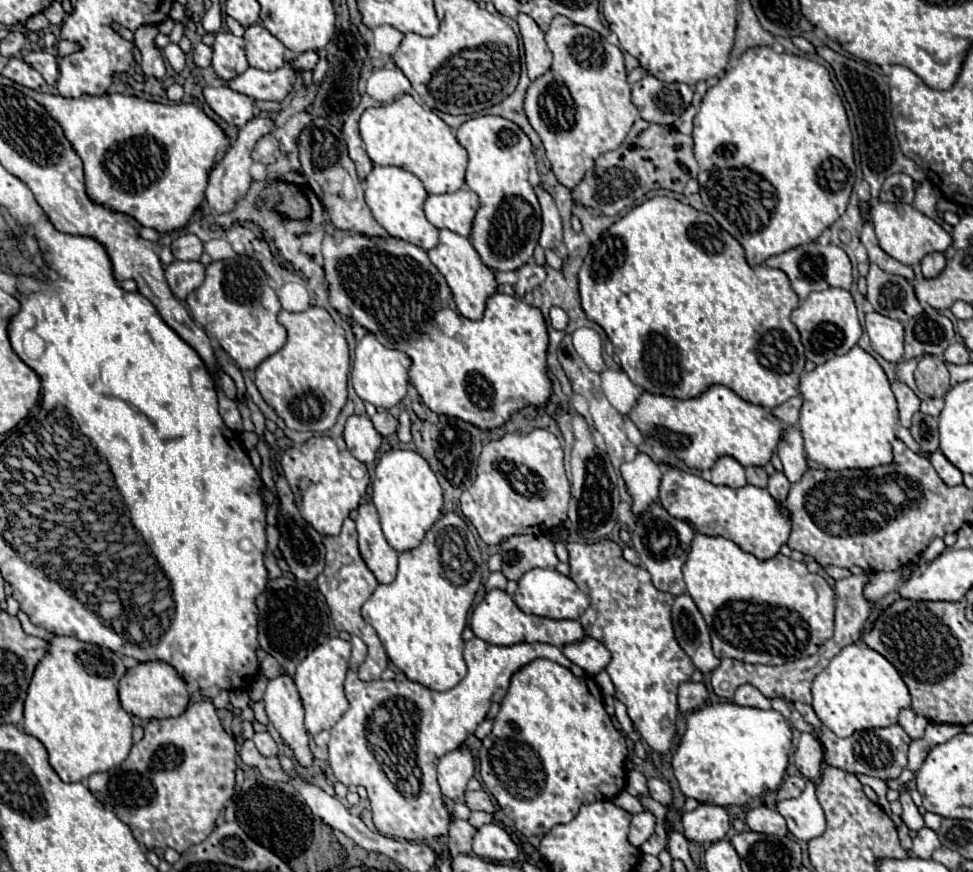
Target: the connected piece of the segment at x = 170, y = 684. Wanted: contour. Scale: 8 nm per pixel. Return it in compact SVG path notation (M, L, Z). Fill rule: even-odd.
M142 662L136 668L128 670L120 680L120 704L128 714L138 718L170 718L186 712L186 704L190 704L190 694L186 690L186 682L174 672L174 668L166 662Z

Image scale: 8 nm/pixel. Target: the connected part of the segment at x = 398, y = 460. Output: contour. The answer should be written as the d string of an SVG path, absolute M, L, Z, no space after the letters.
M392 450L386 452L376 466L376 476L372 482L374 496L372 502L378 510L380 524L388 544L398 552L406 552L406 548L418 548L422 544L422 536L434 526L434 520L442 516L442 488L430 470L428 462L412 452L412 450Z

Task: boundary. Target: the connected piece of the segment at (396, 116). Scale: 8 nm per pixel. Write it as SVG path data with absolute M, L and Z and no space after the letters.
M410 94L400 96L392 104L368 108L360 118L360 136L374 164L412 172L422 180L428 194L458 192L466 184L466 148L456 140L452 128L438 114L418 104Z

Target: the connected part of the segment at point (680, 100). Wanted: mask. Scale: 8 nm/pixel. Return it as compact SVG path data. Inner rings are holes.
M650 74L644 76L640 82L636 82L632 86L632 102L634 102L634 106L640 110L640 116L646 122L652 122L652 124L668 124L668 126L674 124L682 116L682 112L690 106L692 96L694 96L694 92L692 92L692 88L688 84L660 82Z

